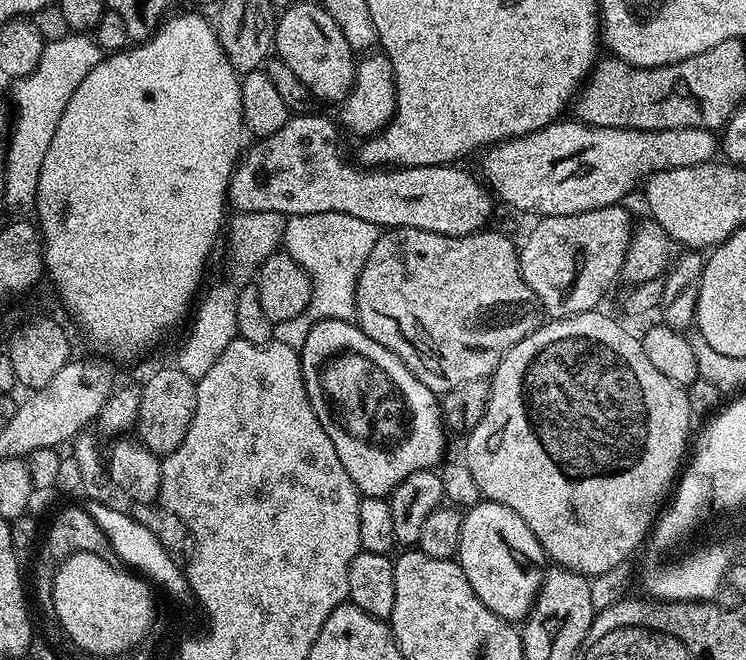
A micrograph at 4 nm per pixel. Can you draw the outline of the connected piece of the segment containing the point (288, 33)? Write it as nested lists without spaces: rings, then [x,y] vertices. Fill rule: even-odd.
[[[300,2],[279,15],[274,50],[277,57],[307,86],[313,97],[342,102],[353,86],[354,51],[321,3]]]

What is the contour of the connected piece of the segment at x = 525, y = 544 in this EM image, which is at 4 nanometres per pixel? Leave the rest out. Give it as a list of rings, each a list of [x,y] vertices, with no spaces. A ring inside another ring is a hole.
[[[484,500],[464,512],[458,562],[474,586],[474,594],[491,612],[509,622],[527,617],[546,571],[544,547],[534,538],[534,530],[514,510],[493,500]]]

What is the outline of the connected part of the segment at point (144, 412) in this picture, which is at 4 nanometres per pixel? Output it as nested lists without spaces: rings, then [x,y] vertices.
[[[170,366],[170,368],[158,369],[148,381],[140,384],[140,388],[141,402],[138,405],[135,435],[153,455],[159,458],[169,456],[174,450],[178,450],[178,446],[182,446],[182,438],[186,438],[186,430],[190,430],[196,405],[196,380],[188,377],[177,366]]]

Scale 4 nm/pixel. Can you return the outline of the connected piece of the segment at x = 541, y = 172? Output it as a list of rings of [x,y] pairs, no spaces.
[[[561,118],[555,124],[547,124],[542,130],[534,130],[525,136],[509,136],[481,151],[480,172],[483,183],[494,193],[495,199],[504,204],[509,204],[512,208],[517,208],[520,212],[533,212],[533,217],[543,218],[546,216],[569,216],[570,214],[582,214],[590,210],[608,208],[611,204],[620,204],[623,196],[632,187],[639,185],[648,179],[649,176],[662,170],[678,170],[686,166],[698,166],[707,164],[713,159],[712,155],[718,152],[718,136],[715,131],[706,128],[667,128],[666,130],[638,130],[637,128],[595,128],[589,124],[582,124],[575,118]]]

